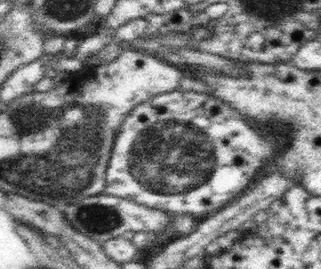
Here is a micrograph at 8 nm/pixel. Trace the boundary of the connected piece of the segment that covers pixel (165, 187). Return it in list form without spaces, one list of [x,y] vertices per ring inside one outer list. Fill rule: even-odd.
[[[193,85],[187,91],[178,90],[172,91],[172,93],[160,93],[160,95],[152,97],[150,101],[134,106],[134,109],[127,116],[123,117],[123,122],[115,135],[115,142],[111,151],[112,157],[110,157],[110,163],[108,163],[108,169],[106,169],[104,193],[130,199],[149,208],[156,208],[170,214],[178,212],[190,213],[200,221],[236,199],[257,177],[264,174],[267,165],[279,154],[278,151],[280,151],[280,143],[274,133],[255,127],[248,119],[243,117],[243,114],[238,113],[233,107],[228,106],[219,98],[208,95],[204,89]]]

